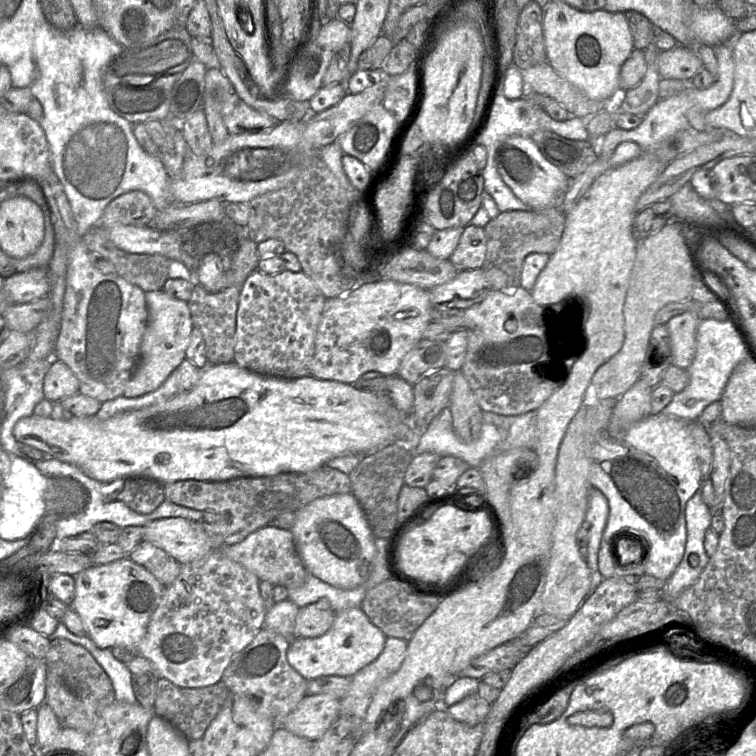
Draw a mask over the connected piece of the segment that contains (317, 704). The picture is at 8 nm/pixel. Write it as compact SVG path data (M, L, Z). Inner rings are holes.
M329 694L306 695L285 718L282 727L310 741L323 736L340 716L340 699Z

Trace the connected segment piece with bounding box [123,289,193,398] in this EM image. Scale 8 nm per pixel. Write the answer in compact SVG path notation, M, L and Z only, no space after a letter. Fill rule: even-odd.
M162 289L145 292L148 323L144 332L136 369L125 386L123 396L135 398L156 390L185 359L193 321L188 303L176 299Z

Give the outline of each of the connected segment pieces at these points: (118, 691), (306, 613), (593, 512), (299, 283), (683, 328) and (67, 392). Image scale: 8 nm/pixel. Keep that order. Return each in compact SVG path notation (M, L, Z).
M61 622L55 632L47 638L50 641L56 638L67 639L86 648L110 677L115 691L115 700L129 704L138 703L132 686L133 675L126 664L114 657L112 649L99 648L88 636L78 636L72 633Z
M326 599L300 608L295 621L296 638L317 638L331 628L336 612Z
M592 487L589 492L588 508L585 517L585 521L589 523L587 565L591 573L591 592L593 592L603 580L598 569L598 552L608 516L609 504L607 498L600 490Z
M257 270L251 272L240 288L236 321L234 362L254 373L283 379L311 376L314 340L326 297L302 271L284 270L267 275Z
M686 312L674 316L666 324L671 339L672 365L687 369L696 353L696 331L701 319L694 313Z
M52 359L50 368L44 377L44 397L51 402L56 402L77 394L79 390L78 378L69 366L60 360Z

